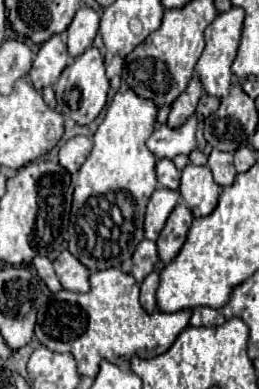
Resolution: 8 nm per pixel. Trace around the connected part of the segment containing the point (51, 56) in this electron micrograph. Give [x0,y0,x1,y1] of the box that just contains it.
[30,35,68,91]

